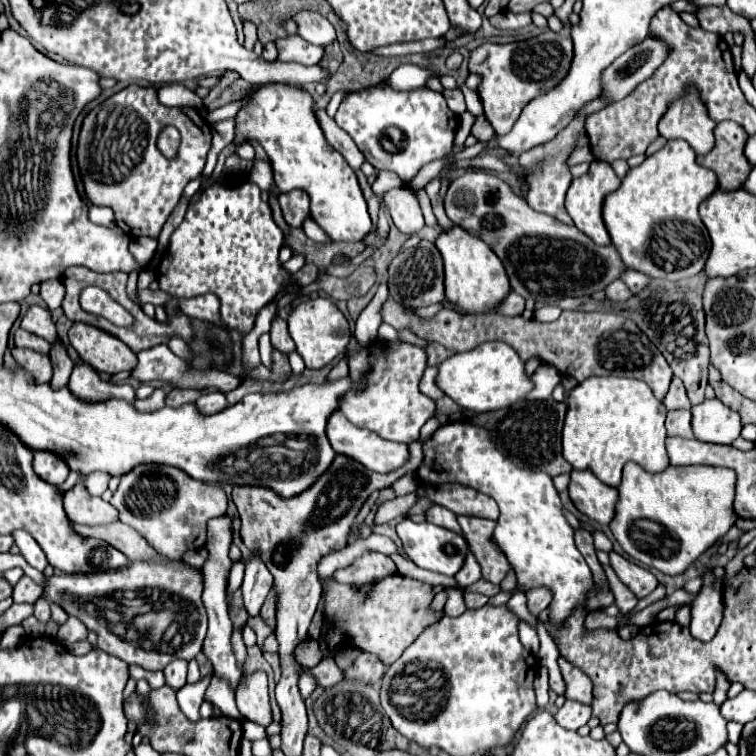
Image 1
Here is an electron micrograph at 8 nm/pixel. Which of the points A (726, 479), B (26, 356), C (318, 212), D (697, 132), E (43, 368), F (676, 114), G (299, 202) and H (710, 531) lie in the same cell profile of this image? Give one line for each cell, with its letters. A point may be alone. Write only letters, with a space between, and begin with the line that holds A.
A H
B E
C
D F
G

